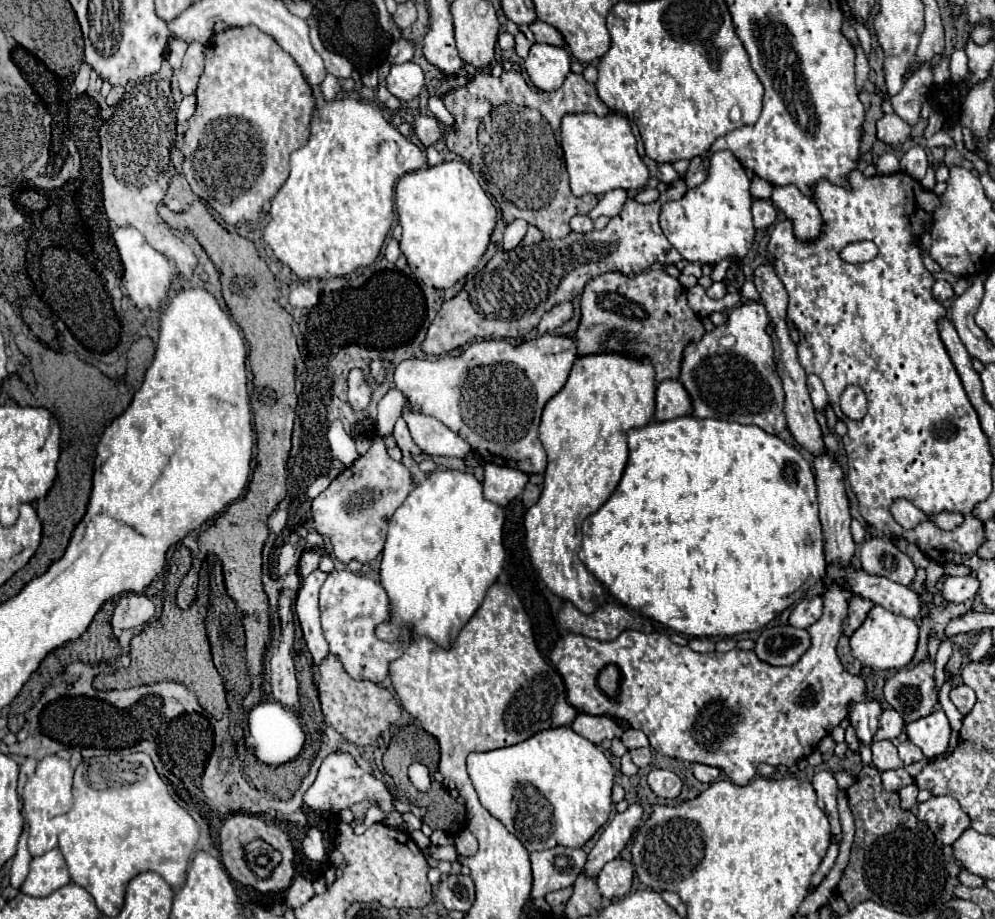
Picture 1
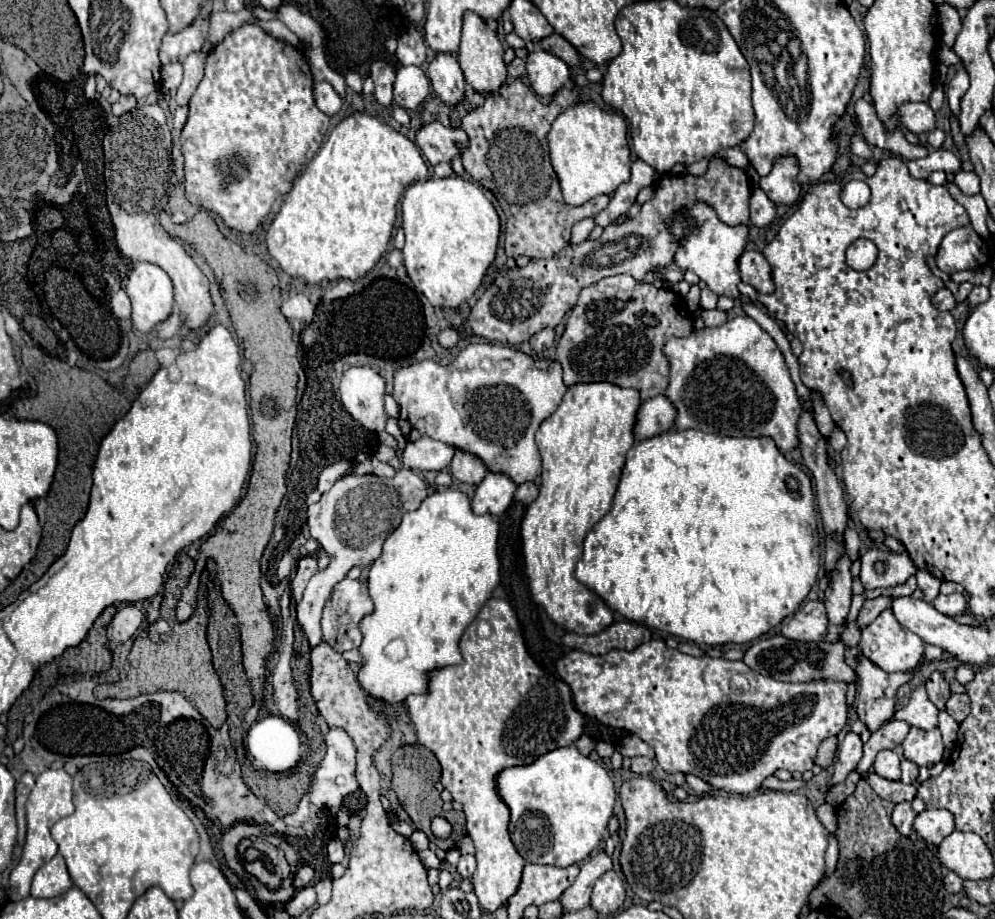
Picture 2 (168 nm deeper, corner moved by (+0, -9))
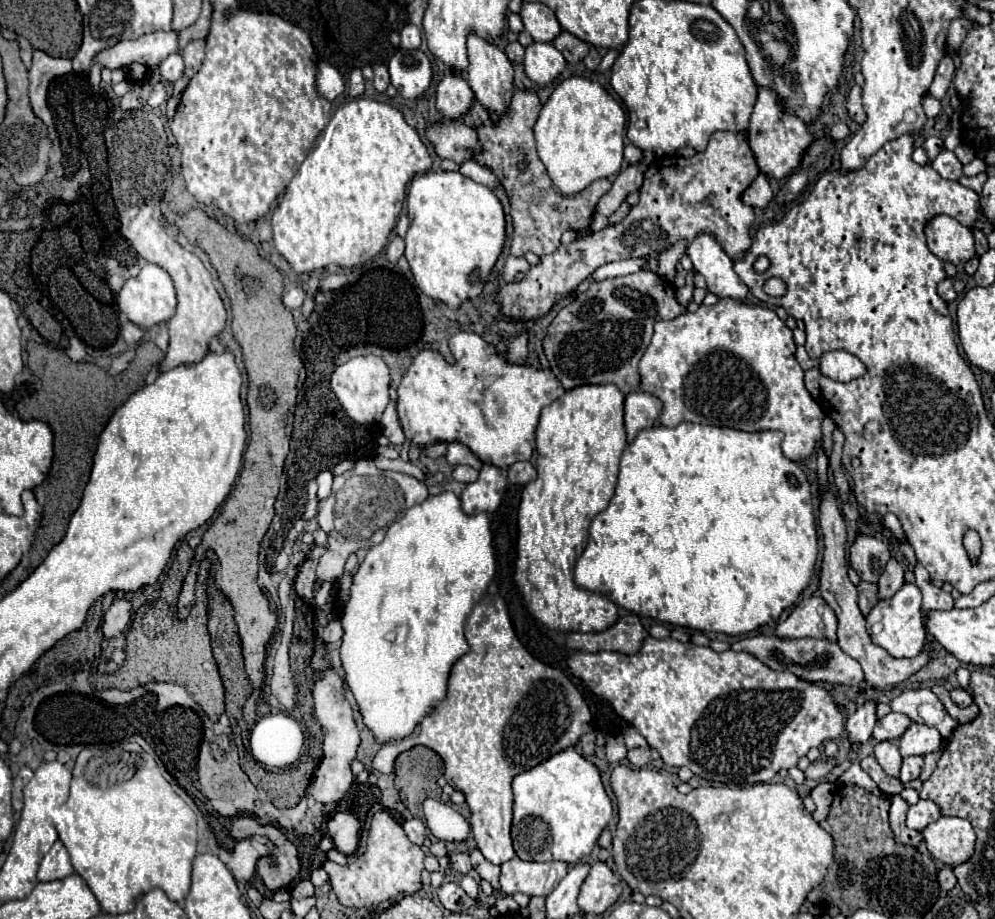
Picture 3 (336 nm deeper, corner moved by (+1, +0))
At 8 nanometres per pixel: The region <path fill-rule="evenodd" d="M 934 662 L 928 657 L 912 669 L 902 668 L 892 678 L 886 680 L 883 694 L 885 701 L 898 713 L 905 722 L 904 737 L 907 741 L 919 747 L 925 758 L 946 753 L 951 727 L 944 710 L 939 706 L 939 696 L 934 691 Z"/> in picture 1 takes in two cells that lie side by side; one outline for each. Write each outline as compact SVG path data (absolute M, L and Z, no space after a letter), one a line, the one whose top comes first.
M928 657L912 669L902 668L886 680L885 701L902 714L905 724L926 717L939 706L934 691L934 662Z
M937 706L926 717L905 724L904 737L907 741L919 747L925 758L934 757L946 753L951 727L944 710Z

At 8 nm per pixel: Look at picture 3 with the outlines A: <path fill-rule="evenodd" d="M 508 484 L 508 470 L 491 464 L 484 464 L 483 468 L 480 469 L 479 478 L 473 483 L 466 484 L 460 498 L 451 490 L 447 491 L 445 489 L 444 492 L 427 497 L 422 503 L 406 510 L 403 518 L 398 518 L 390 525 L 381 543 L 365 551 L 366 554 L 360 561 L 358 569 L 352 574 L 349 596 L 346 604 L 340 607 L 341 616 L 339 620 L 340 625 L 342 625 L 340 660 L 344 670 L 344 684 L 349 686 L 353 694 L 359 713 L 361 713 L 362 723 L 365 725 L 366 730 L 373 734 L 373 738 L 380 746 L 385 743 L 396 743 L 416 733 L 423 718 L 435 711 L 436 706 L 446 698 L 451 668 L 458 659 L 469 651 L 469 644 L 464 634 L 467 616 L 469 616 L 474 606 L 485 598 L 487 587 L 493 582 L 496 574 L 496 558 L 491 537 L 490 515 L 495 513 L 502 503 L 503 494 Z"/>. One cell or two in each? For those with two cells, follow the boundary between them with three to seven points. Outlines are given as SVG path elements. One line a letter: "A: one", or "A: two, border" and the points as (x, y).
A: two, border (460, 498), (461, 509), (466, 514), (471, 515), (484, 512), (489, 515)

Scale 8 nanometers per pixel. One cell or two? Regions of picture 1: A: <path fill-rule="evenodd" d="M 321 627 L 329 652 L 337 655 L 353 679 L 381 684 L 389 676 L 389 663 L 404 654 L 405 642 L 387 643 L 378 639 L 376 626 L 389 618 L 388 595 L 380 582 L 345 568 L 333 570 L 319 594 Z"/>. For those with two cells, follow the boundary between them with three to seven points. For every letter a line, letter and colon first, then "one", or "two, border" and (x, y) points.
A: one

